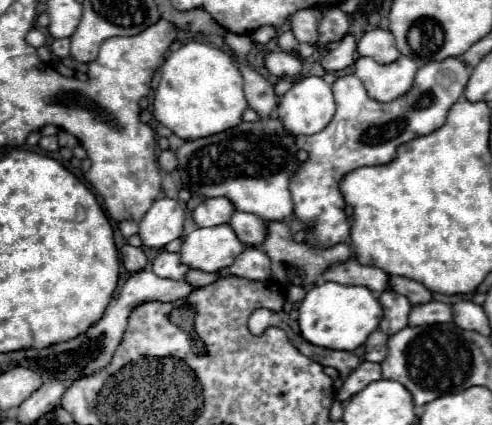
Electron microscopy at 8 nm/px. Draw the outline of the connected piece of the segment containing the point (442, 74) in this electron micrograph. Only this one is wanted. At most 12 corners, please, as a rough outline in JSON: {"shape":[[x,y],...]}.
{"shape":[[425,64],[411,90],[371,100],[335,80],[337,112],[291,176],[305,244],[349,242],[339,180],[443,126],[469,74]]}

